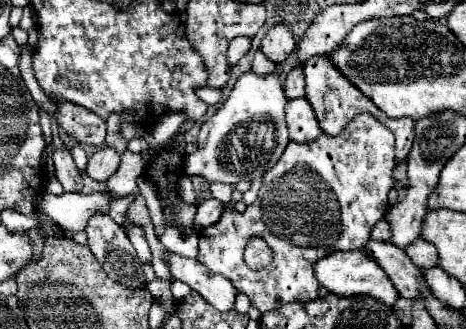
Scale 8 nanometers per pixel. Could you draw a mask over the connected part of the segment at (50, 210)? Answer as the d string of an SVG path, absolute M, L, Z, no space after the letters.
M40 194L38 198L38 206L40 210L44 210L44 214L48 214L54 222L58 222L62 226L62 230L70 232L70 234L78 234L86 228L88 218L100 208L100 204L106 204L106 212L108 212L108 198L110 194L62 194L62 196L52 196L52 194Z

